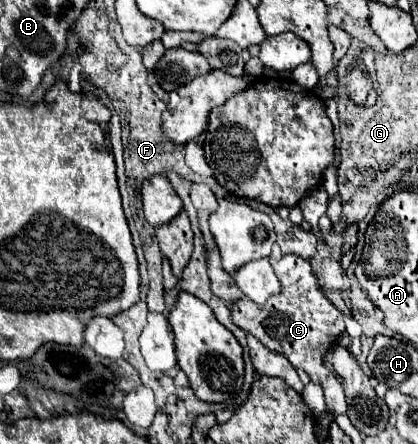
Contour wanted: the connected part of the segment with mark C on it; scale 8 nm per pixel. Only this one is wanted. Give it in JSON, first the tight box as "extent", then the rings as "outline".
{"extent":[231,255,347,415],"outline":[[[283,255],[279,261],[271,257],[269,261],[275,269],[277,279],[281,281],[281,293],[269,297],[265,305],[257,305],[249,297],[239,299],[239,303],[231,305],[231,319],[239,329],[253,333],[269,349],[283,353],[291,361],[291,365],[295,369],[303,369],[311,377],[311,381],[321,381],[329,413],[333,415],[345,413],[347,403],[343,387],[323,365],[323,353],[345,331],[343,313],[335,305],[331,305],[329,299],[319,289],[317,277],[313,275],[311,263],[307,259],[301,259],[297,255]]]}

